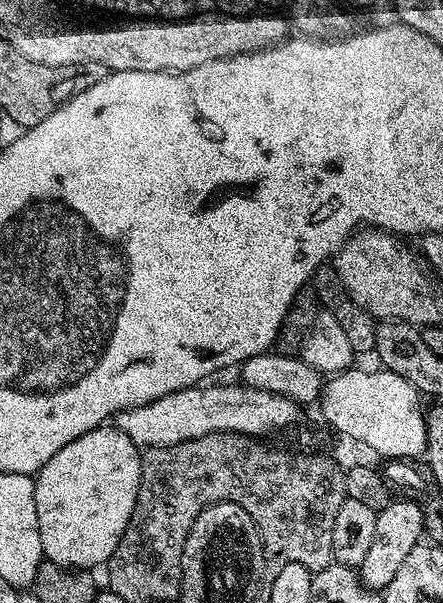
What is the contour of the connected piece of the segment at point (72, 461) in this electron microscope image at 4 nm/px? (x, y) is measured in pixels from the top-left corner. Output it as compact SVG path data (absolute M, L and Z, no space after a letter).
M112 427L91 430L90 437L96 440L92 461L84 453L76 457L77 446L67 445L34 477L45 558L69 569L85 571L91 570L91 565L103 566L116 554L124 521L137 512L136 496L142 493L141 450L131 443L125 444L121 453L112 449L112 440L118 437Z

